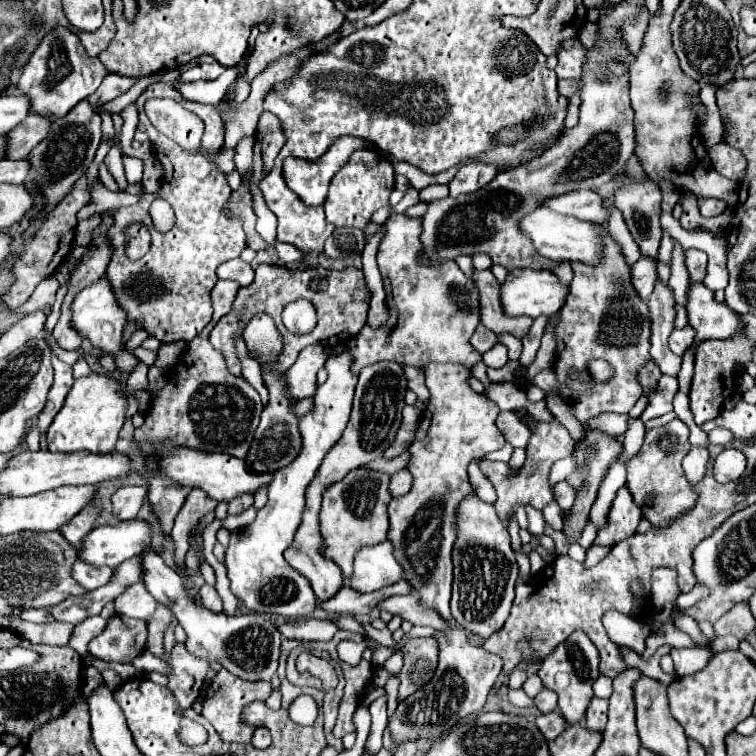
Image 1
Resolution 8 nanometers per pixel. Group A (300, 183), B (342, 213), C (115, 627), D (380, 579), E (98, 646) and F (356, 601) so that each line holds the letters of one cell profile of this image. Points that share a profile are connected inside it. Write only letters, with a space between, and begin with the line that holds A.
A
B
C E
D
F

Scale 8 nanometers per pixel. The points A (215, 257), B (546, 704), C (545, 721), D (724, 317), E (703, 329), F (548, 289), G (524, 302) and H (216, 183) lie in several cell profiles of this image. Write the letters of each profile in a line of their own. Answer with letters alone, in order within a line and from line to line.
A H
B
C
D E
F G

